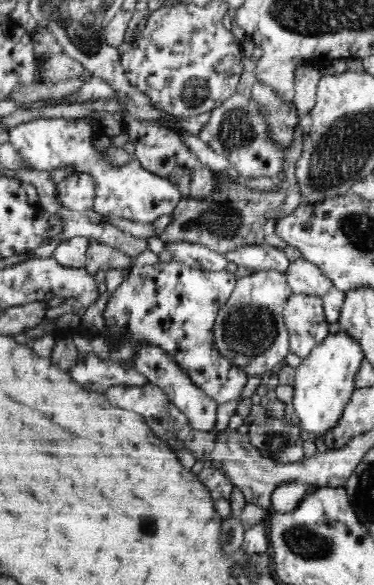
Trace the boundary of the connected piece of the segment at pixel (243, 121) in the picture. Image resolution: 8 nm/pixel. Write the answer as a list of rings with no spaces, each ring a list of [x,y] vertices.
[[[253,90],[242,91],[241,93],[232,93],[217,109],[210,112],[209,121],[206,127],[199,135],[201,140],[208,144],[215,153],[225,155],[227,163],[233,165],[233,169],[243,177],[243,179],[257,179],[257,177],[271,177],[275,179],[283,171],[286,163],[287,151],[283,149],[282,145],[274,139],[274,130],[270,127],[270,118],[267,117],[265,111],[265,104],[261,104],[255,96]]]

